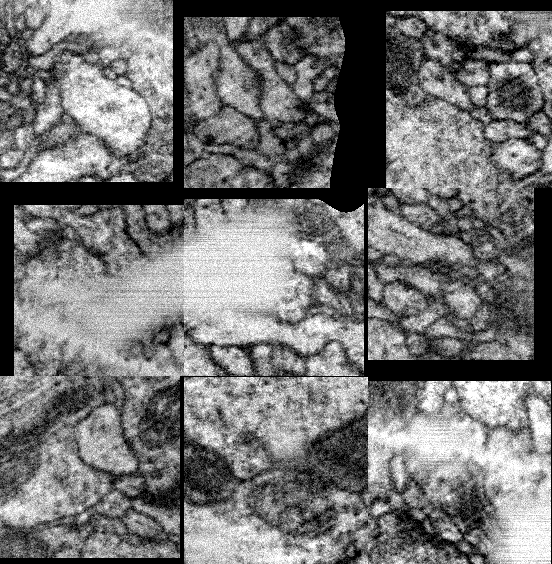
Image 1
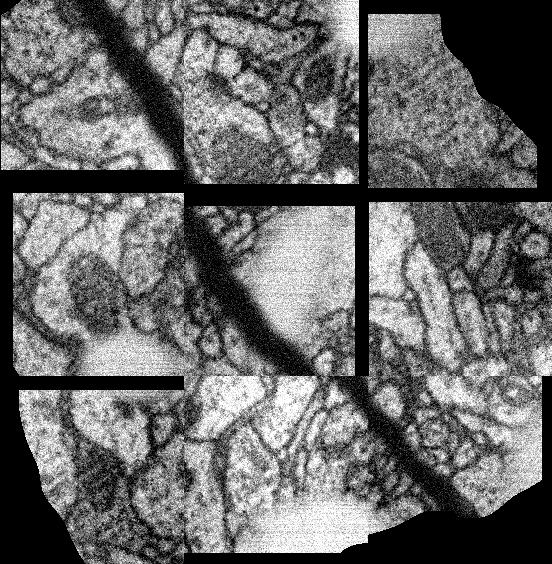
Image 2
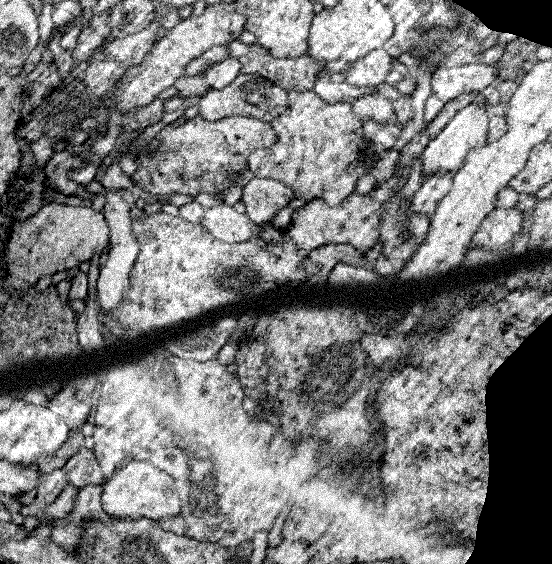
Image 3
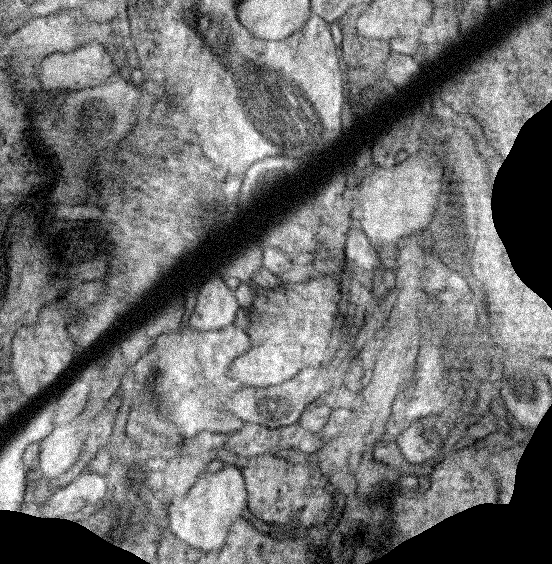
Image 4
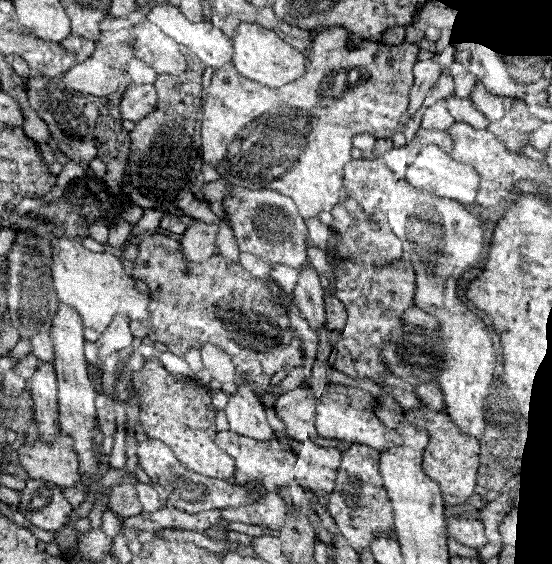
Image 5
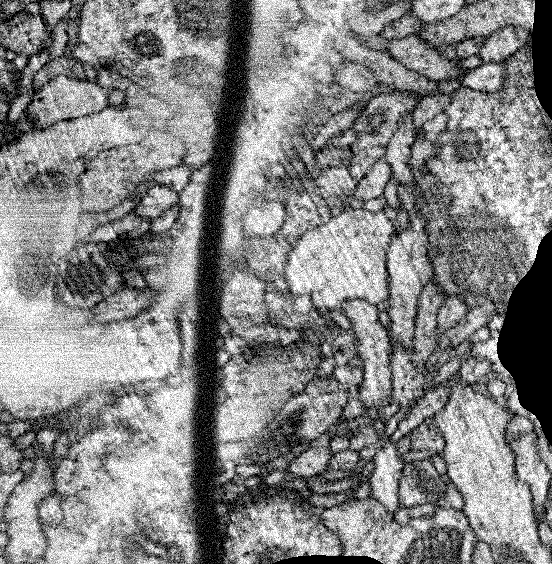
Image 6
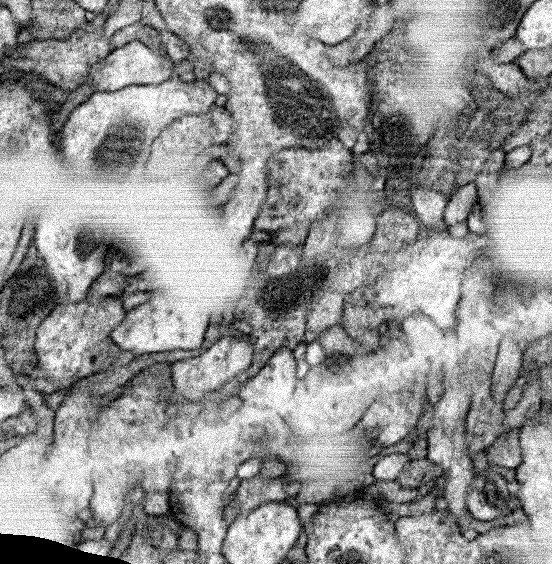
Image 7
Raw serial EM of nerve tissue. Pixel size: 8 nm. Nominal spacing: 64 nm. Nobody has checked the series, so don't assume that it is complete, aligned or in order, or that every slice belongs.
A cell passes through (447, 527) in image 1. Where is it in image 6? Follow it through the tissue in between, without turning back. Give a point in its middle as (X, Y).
(490, 78)

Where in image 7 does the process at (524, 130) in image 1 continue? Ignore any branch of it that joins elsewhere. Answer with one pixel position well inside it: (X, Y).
(322, 237)

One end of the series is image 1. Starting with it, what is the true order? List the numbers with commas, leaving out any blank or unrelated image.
1, 3, 4, 5, 2, 7, 6

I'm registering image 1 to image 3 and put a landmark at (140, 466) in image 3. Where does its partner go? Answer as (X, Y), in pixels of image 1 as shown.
(85, 458)

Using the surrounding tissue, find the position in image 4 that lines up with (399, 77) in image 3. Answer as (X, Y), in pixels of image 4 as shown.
(147, 481)

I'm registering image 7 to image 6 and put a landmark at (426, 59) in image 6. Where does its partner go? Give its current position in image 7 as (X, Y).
(520, 87)

